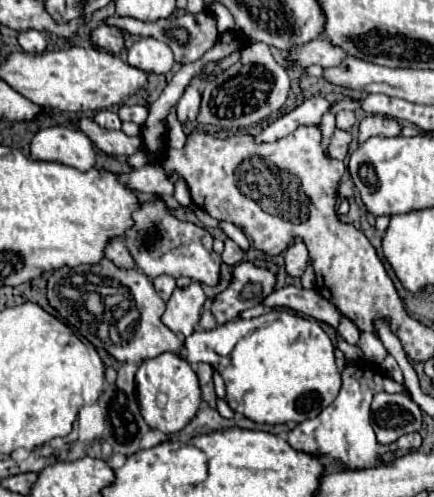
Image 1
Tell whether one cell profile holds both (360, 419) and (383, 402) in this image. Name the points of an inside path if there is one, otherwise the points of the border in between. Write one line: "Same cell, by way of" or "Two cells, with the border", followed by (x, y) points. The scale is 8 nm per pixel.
Two cells, with the border (410, 397), (405, 394), (384, 391), (378, 392), (373, 397), (371, 403), (371, 423), (378, 441)

